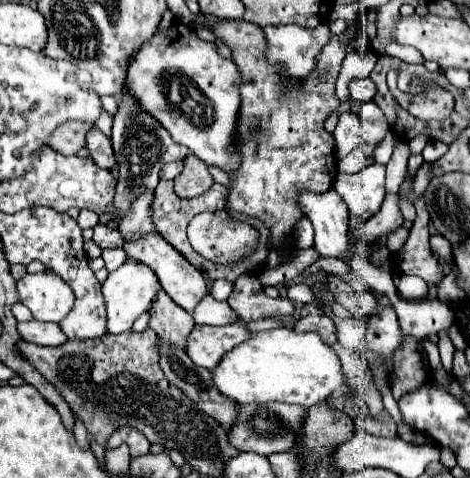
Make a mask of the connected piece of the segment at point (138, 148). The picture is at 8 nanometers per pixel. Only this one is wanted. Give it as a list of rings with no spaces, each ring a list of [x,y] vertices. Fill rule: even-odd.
[[[123,93],[123,99],[119,103],[119,111],[113,119],[113,151],[117,159],[117,169],[119,169],[119,179],[115,187],[115,197],[113,197],[113,207],[115,207],[115,223],[121,223],[131,205],[147,191],[155,191],[159,183],[159,171],[165,163],[169,161],[179,161],[185,159],[189,149],[183,145],[177,145],[155,119],[143,115],[139,107],[135,107],[135,101],[129,99],[127,93]]]

